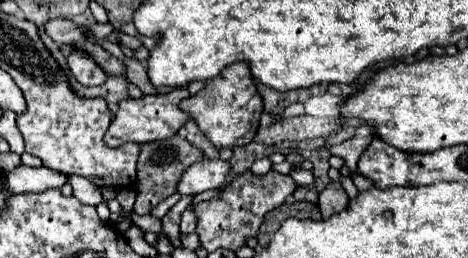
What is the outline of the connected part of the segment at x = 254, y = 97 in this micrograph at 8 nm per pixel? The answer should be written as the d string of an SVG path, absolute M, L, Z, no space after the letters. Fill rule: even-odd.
M244 62L230 64L216 76L214 80L208 80L206 86L180 102L180 108L198 124L202 134L218 148L234 148L234 146L244 146L250 142L238 142L238 140L252 140L252 136L258 130L260 124L260 114L264 112L262 100L254 88L254 80L250 76L250 68Z

